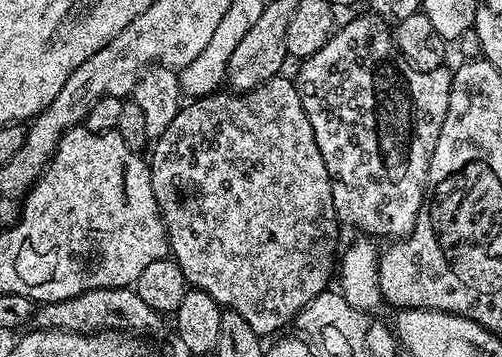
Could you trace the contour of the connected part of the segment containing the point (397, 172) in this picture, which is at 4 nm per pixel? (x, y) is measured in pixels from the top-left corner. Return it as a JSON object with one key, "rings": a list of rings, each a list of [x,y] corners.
{"rings":[[[357,16],[350,24],[345,24],[336,29],[328,42],[315,54],[304,57],[300,61],[301,69],[295,75],[297,93],[303,102],[303,110],[311,122],[311,130],[315,130],[315,142],[319,146],[319,154],[323,154],[323,166],[327,166],[327,174],[331,178],[331,194],[335,202],[337,219],[342,225],[354,224],[362,228],[362,233],[370,237],[393,236],[389,238],[404,238],[410,236],[417,221],[417,215],[423,211],[421,204],[425,200],[427,185],[429,182],[429,167],[431,158],[435,154],[435,142],[439,142],[439,130],[443,130],[443,118],[447,114],[447,102],[451,98],[452,71],[442,66],[430,72],[420,72],[410,66],[407,61],[401,59],[395,43],[394,33],[377,16]]]}

